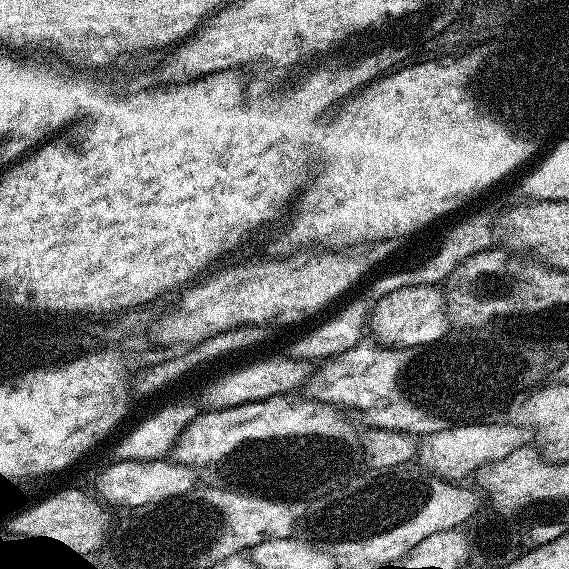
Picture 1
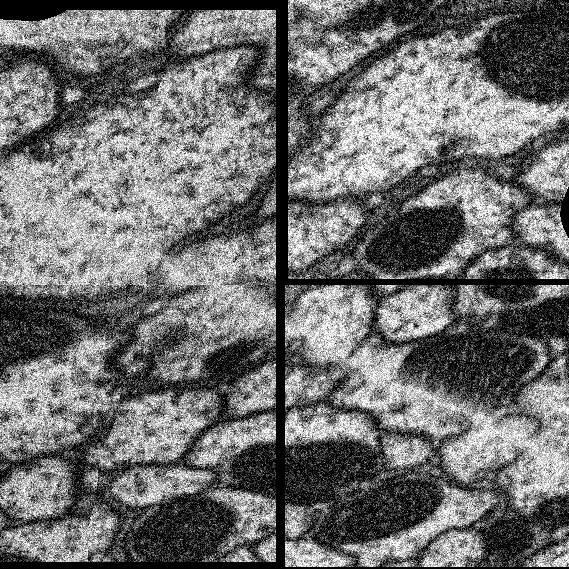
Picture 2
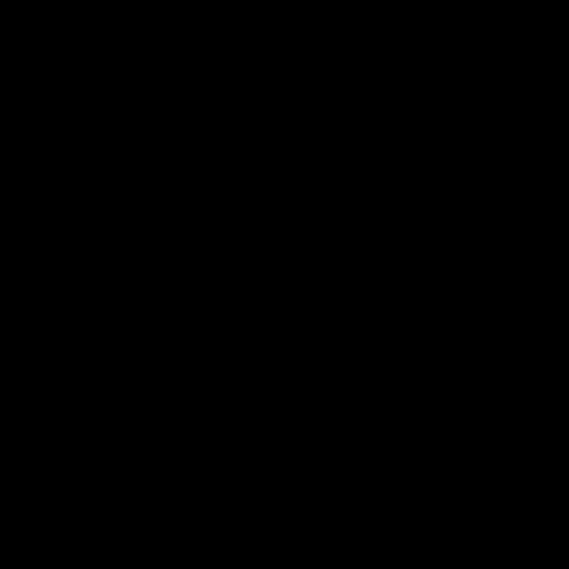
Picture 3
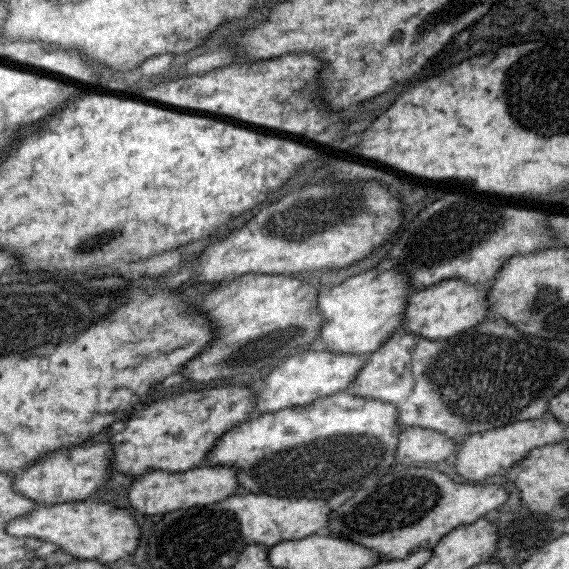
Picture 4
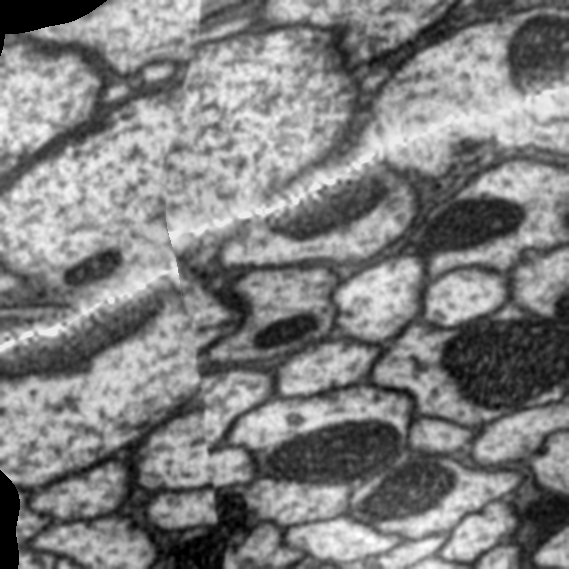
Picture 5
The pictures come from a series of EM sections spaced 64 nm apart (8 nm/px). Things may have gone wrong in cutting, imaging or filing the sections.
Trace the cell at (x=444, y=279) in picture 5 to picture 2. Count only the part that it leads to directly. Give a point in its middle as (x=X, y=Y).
(x=420, y=311)

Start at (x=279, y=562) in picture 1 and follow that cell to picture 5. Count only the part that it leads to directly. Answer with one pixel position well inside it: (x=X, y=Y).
(x=341, y=539)

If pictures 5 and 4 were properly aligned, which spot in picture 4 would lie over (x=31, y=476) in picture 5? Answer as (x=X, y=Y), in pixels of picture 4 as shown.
(x=23, y=458)

